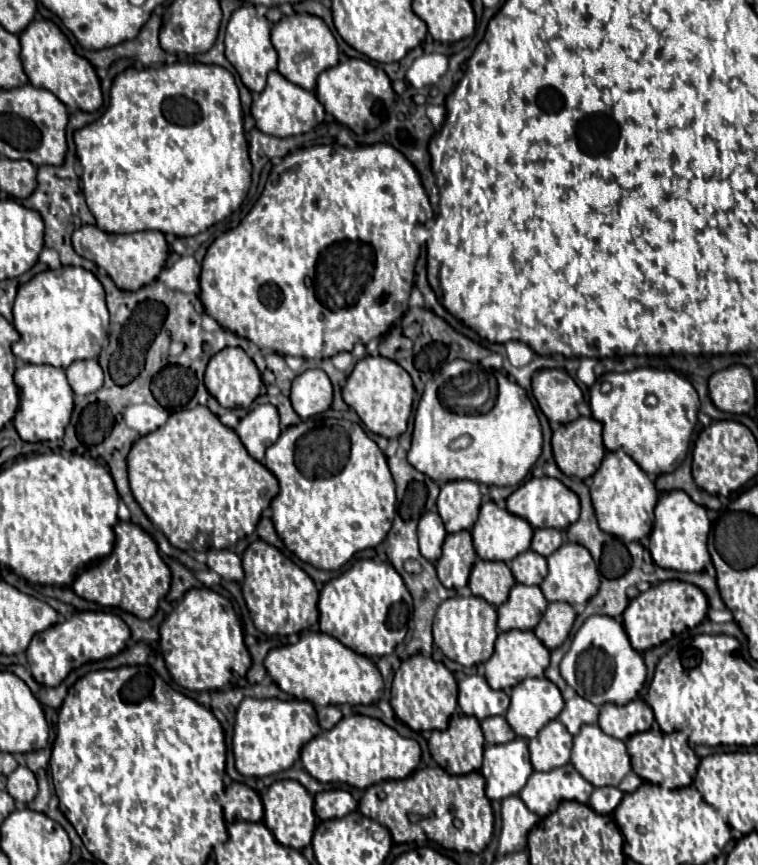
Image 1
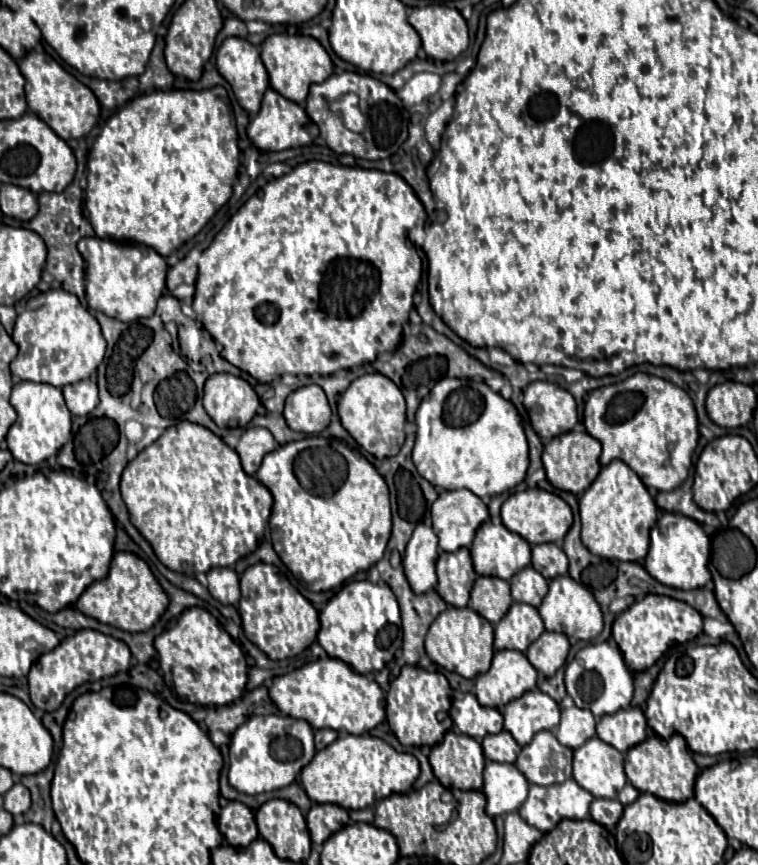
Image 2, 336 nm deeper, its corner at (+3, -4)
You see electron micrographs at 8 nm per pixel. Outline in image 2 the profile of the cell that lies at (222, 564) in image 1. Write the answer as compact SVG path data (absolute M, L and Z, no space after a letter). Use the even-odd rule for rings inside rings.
M216 567L208 573L208 591L222 605L236 605L240 601L238 575L230 567Z

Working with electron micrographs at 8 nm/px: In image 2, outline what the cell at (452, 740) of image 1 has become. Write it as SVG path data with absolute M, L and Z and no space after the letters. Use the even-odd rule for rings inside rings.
M448 731L444 741L430 751L430 765L436 779L446 789L474 789L482 787L484 771L482 745L462 733Z

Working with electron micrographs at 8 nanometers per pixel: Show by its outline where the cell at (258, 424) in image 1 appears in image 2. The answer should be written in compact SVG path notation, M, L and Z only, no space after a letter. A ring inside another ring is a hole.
M248 427L236 445L236 453L240 455L242 467L246 475L256 475L262 459L266 453L274 451L278 443L274 441L272 433L264 427Z

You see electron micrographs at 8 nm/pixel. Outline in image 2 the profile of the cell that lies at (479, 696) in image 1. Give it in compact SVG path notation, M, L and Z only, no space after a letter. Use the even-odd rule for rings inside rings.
M466 693L460 699L452 701L450 717L460 733L470 735L476 741L482 741L484 735L502 731L500 711L492 707L482 707L474 693Z

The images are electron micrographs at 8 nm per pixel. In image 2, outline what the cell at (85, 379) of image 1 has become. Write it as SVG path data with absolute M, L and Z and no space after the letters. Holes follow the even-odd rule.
M90 379L66 385L62 389L62 393L64 393L64 401L66 401L70 413L78 415L78 417L88 417L100 401L98 399L98 387Z

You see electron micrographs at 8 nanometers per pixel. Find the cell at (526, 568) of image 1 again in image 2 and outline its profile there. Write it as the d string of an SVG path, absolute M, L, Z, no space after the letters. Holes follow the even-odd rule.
M524 567L522 571L518 571L512 581L512 597L518 603L528 603L532 607L540 607L542 599L548 593L548 581L532 567Z

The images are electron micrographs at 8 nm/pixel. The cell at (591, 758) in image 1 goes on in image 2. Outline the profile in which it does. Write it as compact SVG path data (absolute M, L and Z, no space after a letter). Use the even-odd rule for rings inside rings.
M598 737L586 741L574 751L576 783L602 799L616 799L618 791L626 785L624 755Z

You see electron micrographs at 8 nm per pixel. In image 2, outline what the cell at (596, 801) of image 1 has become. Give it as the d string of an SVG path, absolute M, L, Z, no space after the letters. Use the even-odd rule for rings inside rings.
M594 799L590 805L590 817L606 829L616 827L618 819L622 817L624 807L618 799Z

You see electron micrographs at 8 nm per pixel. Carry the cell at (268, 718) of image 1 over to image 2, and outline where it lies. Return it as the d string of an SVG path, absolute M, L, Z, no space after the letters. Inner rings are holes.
M256 715L240 725L231 737L228 781L246 795L276 791L294 783L314 753L314 731L306 721L284 715Z

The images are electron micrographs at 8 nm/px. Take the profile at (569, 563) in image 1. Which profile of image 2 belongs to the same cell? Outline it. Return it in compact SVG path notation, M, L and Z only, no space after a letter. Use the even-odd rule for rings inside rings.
M562 575L562 577L556 577L550 581L548 595L544 597L538 611L544 621L546 631L562 633L566 637L576 637L582 641L590 641L590 639L598 637L602 631L602 611L596 603L596 599L590 595L590 591L586 587L582 587L582 583L570 579L570 575Z

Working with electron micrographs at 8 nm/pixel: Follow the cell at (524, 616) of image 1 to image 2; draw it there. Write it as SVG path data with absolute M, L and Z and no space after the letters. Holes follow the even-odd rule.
M514 603L494 627L494 649L514 649L524 653L544 633L544 623L536 607Z

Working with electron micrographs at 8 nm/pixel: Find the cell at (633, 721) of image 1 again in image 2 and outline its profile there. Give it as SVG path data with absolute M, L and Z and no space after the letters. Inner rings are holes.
M628 707L612 715L604 715L596 725L598 737L614 749L626 753L630 747L642 743L648 735L648 725L642 709Z

